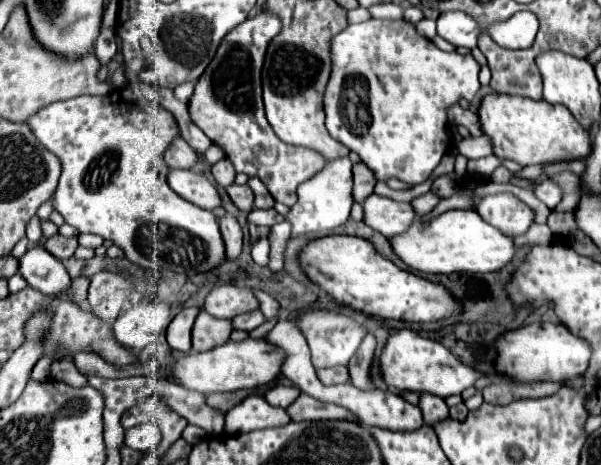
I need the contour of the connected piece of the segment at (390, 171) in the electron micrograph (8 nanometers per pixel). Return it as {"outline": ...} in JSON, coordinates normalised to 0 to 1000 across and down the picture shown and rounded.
{"outline":[[[612,41],[606,49],[596,49],[596,54],[579,54],[569,71],[562,71],[559,80],[552,80],[552,166],[549,166],[549,178],[542,187],[542,200],[539,200],[539,239],[542,239],[542,277],[546,286],[572,308],[582,325],[596,329],[599,342],[609,351],[609,359],[622,372],[622,381],[629,389],[646,389],[652,381],[672,389],[676,398],[696,398],[696,394],[705,394],[709,385],[715,385],[719,368],[729,359],[729,351],[735,346],[735,338],[742,333],[742,325],[749,320],[752,312],[752,295],[745,286],[745,234],[752,226],[762,226],[765,213],[775,213],[775,217],[785,217],[789,204],[795,200],[799,191],[799,174],[795,174],[795,157],[799,157],[799,140],[792,135],[792,127],[785,118],[765,118],[765,114],[742,114],[735,105],[729,105],[722,97],[722,88],[696,75],[692,58],[686,49],[676,49],[672,41]]]}

